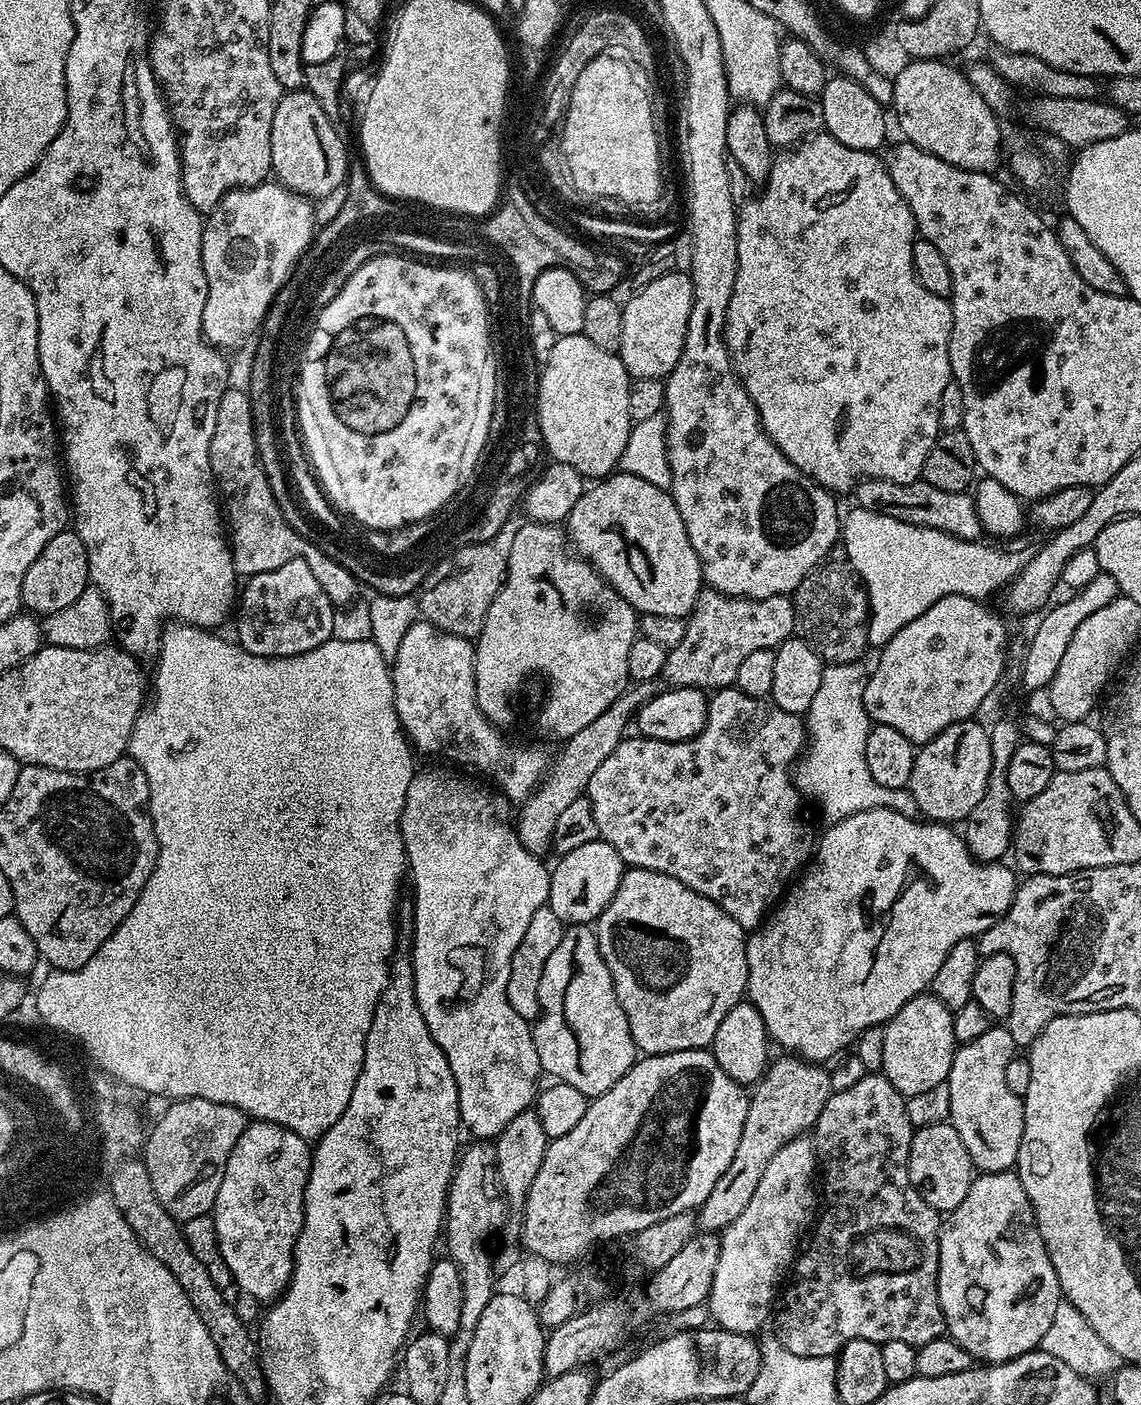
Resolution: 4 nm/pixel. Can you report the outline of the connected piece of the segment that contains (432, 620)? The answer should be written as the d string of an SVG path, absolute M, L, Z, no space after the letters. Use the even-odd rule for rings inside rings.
M492 542L468 544L436 564L418 588L419 615L434 627L455 636L479 636L486 614L508 573L505 553L501 549L499 552L496 546Z

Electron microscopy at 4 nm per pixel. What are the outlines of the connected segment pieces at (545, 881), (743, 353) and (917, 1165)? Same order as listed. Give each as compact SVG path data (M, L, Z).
M428 768L425 772L424 769L417 771L410 782L410 790L406 790L406 802L400 815L400 829L404 839L406 868L410 873L410 880L412 876L410 903L414 931L410 937L410 943L412 943L410 955L414 970L414 990L418 998L418 1010L422 1010L422 1018L426 1018L426 1026L430 1030L434 1042L438 1042L438 1046L450 1062L452 1077L458 1086L461 1125L465 1129L469 1128L476 1135L473 1137L495 1138L500 1135L502 1129L510 1126L510 1122L514 1122L514 1118L518 1114L529 1111L530 1096L528 1100L528 1092L535 1093L537 1091L536 1079L541 1079L542 1076L538 1062L538 1050L534 1050L532 1024L522 1019L518 1010L514 1010L514 1006L510 1006L508 983L510 982L514 950L518 950L518 942L522 942L522 934L526 934L526 929L529 928L536 911L547 905L552 874L549 865L547 863L544 865L545 861L541 857L529 852L524 845L520 844L513 821L510 818L508 821L507 812L510 808L510 801L502 794L497 795L491 787L483 788L479 784L481 781L476 780L467 780L466 777L459 776L456 772L447 772L444 768Z
M827 134L806 139L795 148L781 151L773 159L767 185L759 189L760 196L739 205L736 222L738 274L734 278L734 294L730 294L724 327L724 341L732 355L732 366L750 394L774 446L782 450L798 471L833 494L851 493L854 488L852 476L872 477L872 468L876 468L876 460L880 460L880 456L876 456L880 448L872 448L872 440L880 440L880 428L876 428L876 424L888 424L888 428L892 428L892 424L900 420L900 424L908 424L908 432L912 432L912 444L908 444L908 452L912 452L912 456L908 456L908 460L892 460L892 456L888 456L888 468L896 468L896 464L912 464L912 460L916 460L916 464L924 464L924 455L932 449L942 431L938 422L942 390L953 383L950 366L952 306L945 297L930 294L914 274L912 242L918 236L916 219L906 198L898 194L898 186L894 186L894 178L890 178L887 163L878 157L876 152L850 150L850 146L842 146L842 142Z
M952 1123L922 1126L913 1131L908 1173L914 1190L918 1190L918 1194L922 1194L924 1201L936 1212L953 1212L962 1198L966 1198L974 1179L974 1169L970 1154L966 1154L966 1146L962 1138L958 1138L958 1130L954 1130Z

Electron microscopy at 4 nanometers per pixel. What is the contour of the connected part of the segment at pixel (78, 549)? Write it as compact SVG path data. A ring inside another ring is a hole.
M65 530L46 542L46 550L26 570L26 578L22 578L22 605L29 613L43 618L70 606L89 584L86 546L76 531Z

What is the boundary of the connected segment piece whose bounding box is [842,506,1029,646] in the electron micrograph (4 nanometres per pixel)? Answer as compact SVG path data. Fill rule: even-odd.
M859 506L853 507L853 512L843 517L842 520L842 548L844 544L844 552L847 563L856 571L856 575L864 582L865 588L868 590L868 643L872 646L883 646L886 642L890 642L890 638L894 638L894 634L898 634L898 630L902 630L902 626L906 626L906 622L914 622L914 618L918 618L918 614L926 614L926 610L930 610L930 606L934 606L934 602L938 602L938 598L946 598L950 594L962 594L966 598L974 598L975 600L984 602L992 596L1007 588L1009 582L1019 574L1027 563L1029 553L1025 552L999 552L996 548L984 544L980 540L959 540L957 537L950 535L938 529L923 528L922 525L908 525L906 522L900 522L897 518L887 517L885 514L872 513Z

